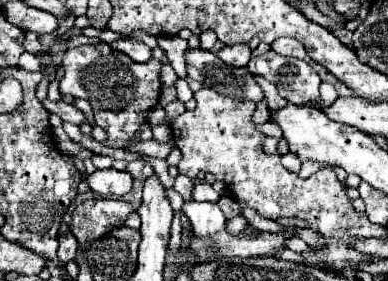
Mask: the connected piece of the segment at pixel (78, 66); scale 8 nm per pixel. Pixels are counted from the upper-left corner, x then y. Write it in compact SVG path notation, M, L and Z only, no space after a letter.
M101 43L67 49L63 55L63 67L65 77L61 79L59 87L61 95L81 97L91 103L95 123L109 135L107 147L123 149L139 131L141 113L145 113L145 109L153 109L153 105L159 101L161 63L157 59L151 59L145 65L137 65L135 61L129 61L125 53L117 53L107 43Z

